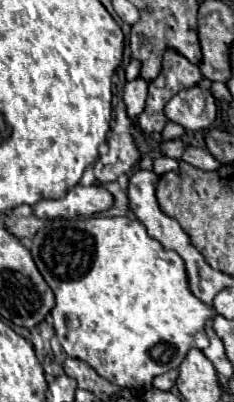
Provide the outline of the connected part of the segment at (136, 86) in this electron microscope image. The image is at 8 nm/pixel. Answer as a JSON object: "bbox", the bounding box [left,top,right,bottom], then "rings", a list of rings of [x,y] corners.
{"bbox":[125,78,147,118],"rings":[[[135,78],[131,82],[125,84],[125,106],[127,106],[127,114],[129,118],[137,118],[137,114],[141,114],[143,106],[145,106],[145,98],[147,98],[147,84],[143,78]]]}

